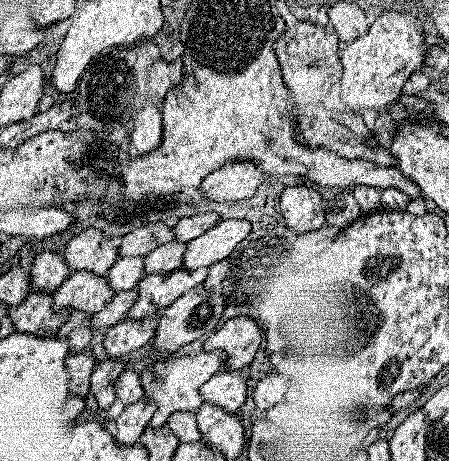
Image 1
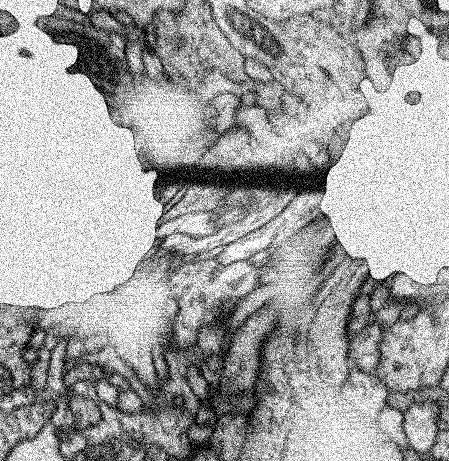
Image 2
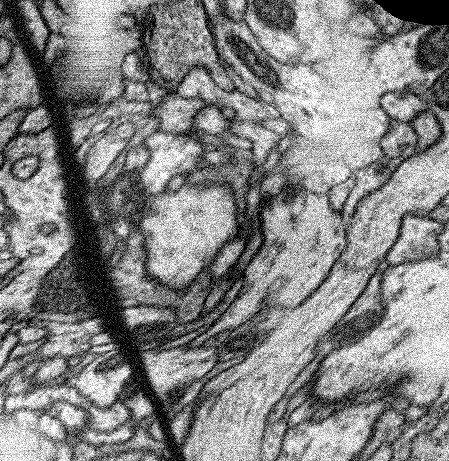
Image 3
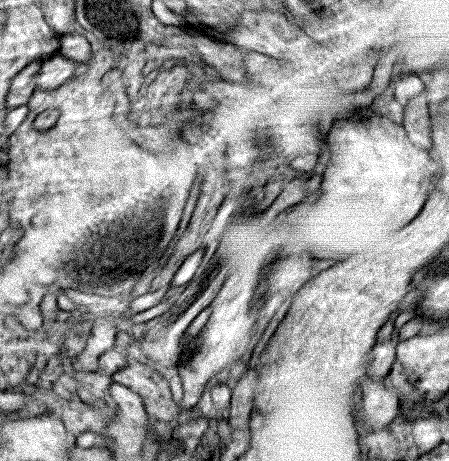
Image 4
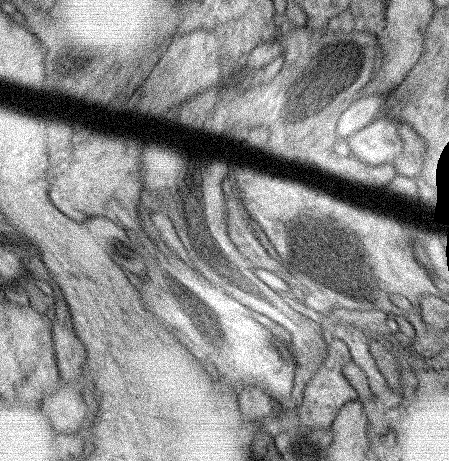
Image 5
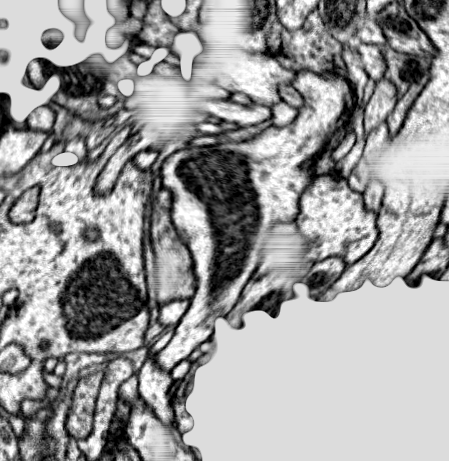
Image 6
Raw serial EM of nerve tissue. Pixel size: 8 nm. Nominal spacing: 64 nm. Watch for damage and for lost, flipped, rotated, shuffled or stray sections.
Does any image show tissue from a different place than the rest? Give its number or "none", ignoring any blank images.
1

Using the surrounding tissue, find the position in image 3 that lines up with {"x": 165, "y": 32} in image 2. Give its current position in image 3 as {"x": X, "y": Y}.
{"x": 162, "y": 29}

